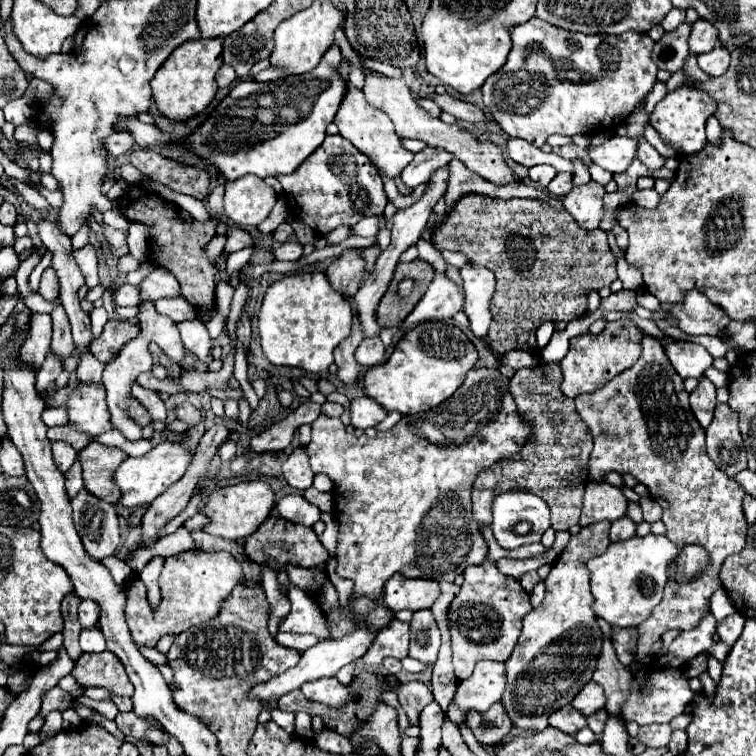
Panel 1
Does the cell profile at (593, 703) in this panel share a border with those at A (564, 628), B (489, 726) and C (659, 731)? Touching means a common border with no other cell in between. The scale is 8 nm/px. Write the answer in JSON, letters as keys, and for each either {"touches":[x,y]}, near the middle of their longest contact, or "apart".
{"A":{"touches":[580,690]},"B":"apart","C":"apart"}

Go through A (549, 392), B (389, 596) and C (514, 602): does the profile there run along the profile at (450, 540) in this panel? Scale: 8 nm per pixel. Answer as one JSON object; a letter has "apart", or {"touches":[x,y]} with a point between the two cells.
{"A":{"touches":[503,458]},"B":{"touches":[406,576]},"C":{"touches":[474,563]}}

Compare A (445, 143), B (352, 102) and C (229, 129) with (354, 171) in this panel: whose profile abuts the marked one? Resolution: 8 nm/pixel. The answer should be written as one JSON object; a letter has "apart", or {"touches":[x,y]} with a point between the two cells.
{"A":"apart","B":{"touches":[361,151]},"C":{"touches":[305,160]}}

